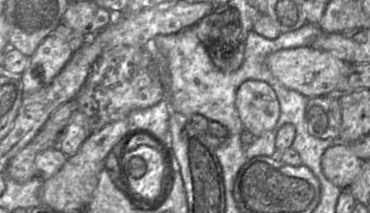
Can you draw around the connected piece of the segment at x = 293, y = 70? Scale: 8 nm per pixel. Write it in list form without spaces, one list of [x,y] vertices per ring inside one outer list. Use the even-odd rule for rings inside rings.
[[[311,46],[281,49],[273,52],[266,58],[266,64],[271,73],[285,87],[308,98],[336,94],[339,81],[351,65],[330,52],[315,49]]]

